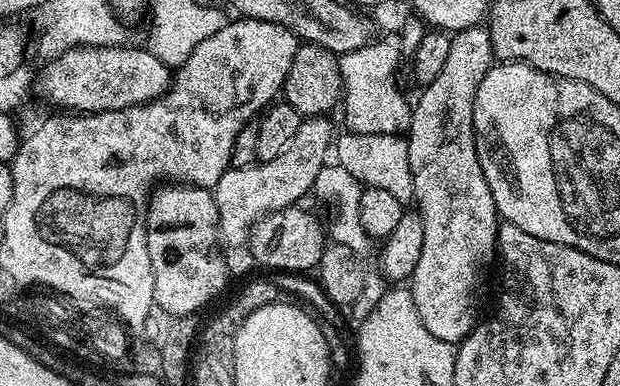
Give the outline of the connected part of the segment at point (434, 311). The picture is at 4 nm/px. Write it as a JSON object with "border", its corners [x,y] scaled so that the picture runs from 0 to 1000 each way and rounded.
{"border":[[[769,67],[734,80],[726,93],[723,150],[710,192],[703,192],[703,202],[697,202],[697,212],[679,231],[674,262],[666,262],[655,363],[658,430],[668,464],[665,518],[674,526],[669,528],[671,544],[684,575],[684,637],[677,637],[677,679],[671,679],[671,699],[661,715],[658,744],[684,845],[690,845],[690,858],[703,865],[703,876],[734,896],[744,891],[766,839],[773,837],[771,764],[777,756],[777,712],[790,671],[795,663],[798,671],[803,627],[806,562],[794,492],[787,492],[781,440],[774,440],[774,409],[768,399],[765,365],[765,256],[774,212],[781,212],[781,192],[798,163],[789,70]]]}

